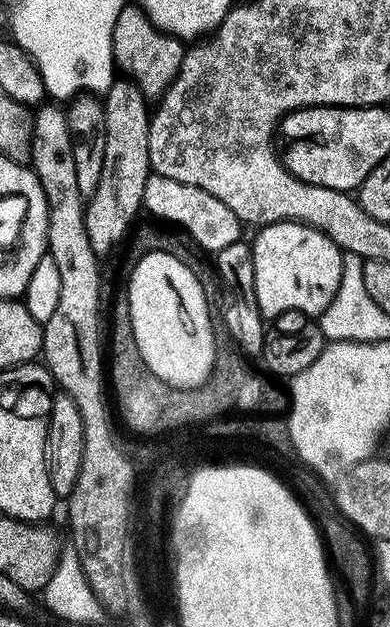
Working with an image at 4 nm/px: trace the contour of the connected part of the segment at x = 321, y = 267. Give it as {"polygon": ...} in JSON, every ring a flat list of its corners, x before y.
{"polygon":[[279,221,263,226,256,241,251,242,254,259,254,291,265,319,283,313,305,313,305,318,316,319,334,299,342,279,344,253,322,231,301,221]]}

